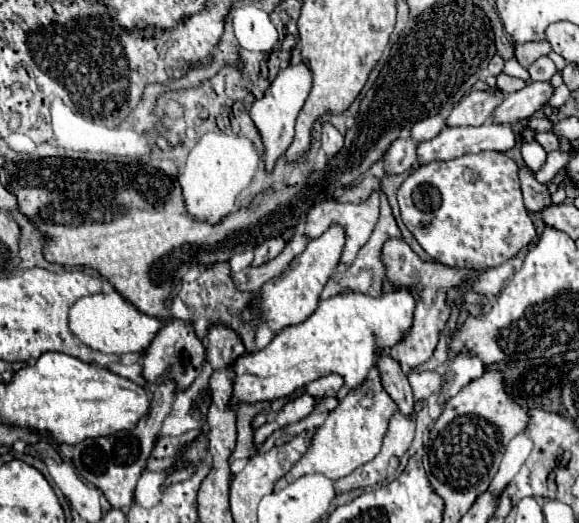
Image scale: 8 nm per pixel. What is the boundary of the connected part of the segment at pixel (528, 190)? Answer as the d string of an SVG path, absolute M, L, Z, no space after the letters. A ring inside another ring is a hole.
M529 169L519 171L521 175L521 189L523 189L523 197L525 197L525 207L529 211L541 211L547 205L551 205L551 193L547 189L547 185L539 183L533 173Z

